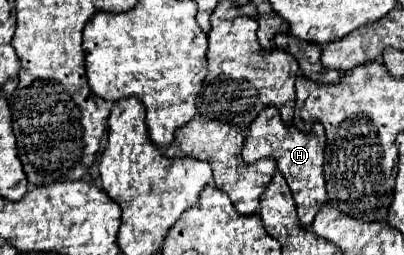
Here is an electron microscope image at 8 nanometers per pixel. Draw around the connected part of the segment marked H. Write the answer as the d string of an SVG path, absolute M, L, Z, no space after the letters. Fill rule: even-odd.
M272 106L262 110L262 114L252 122L252 126L246 132L246 140L244 140L242 160L246 164L252 164L260 158L274 158L276 160L276 166L278 166L280 174L286 178L286 182L288 182L288 186L294 194L300 226L306 228L306 230L312 226L312 220L314 220L316 212L328 202L324 174L322 174L325 146L326 136L324 136L324 130L320 126L318 126L318 136L314 132L302 134L294 126L286 126L280 120L280 112Z

